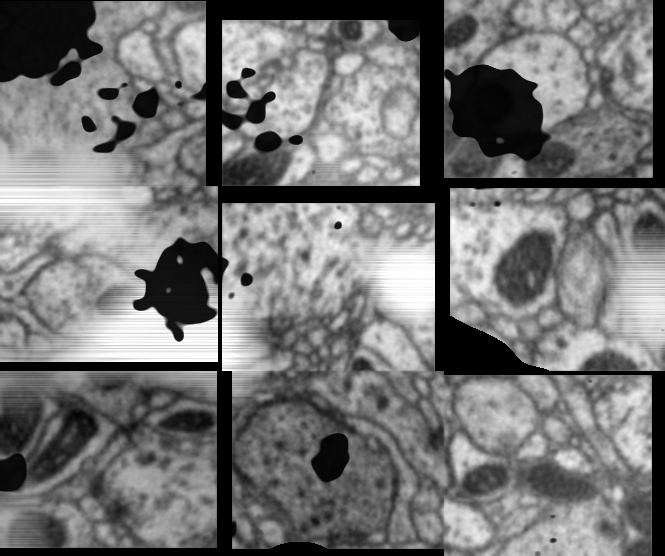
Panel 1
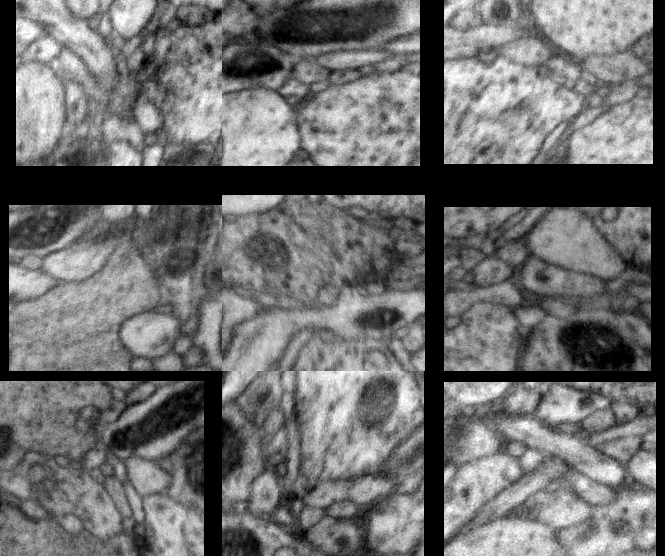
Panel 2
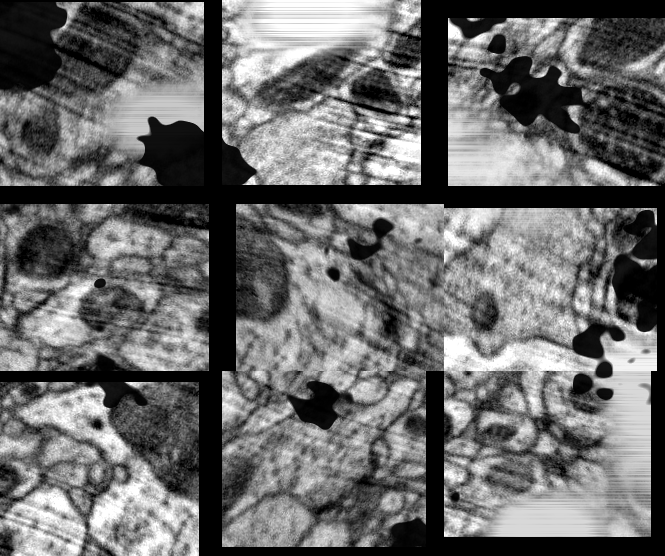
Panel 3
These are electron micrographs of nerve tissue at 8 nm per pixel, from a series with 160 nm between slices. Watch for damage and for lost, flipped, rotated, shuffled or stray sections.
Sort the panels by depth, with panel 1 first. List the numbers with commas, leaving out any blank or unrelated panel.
1, 2, 3

